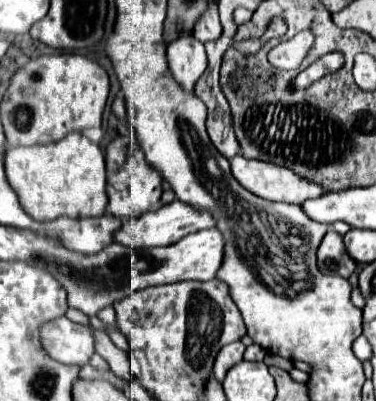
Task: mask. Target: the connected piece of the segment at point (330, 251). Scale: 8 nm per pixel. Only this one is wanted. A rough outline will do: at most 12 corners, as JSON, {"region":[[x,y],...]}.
{"region":[[329,230],[317,250],[321,274],[349,278],[355,262],[343,236]]}

